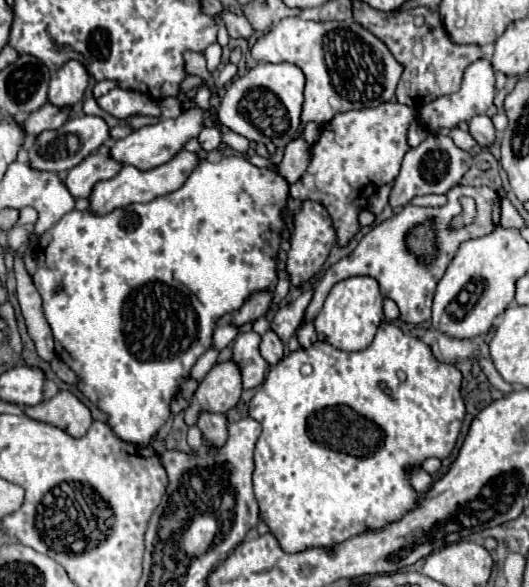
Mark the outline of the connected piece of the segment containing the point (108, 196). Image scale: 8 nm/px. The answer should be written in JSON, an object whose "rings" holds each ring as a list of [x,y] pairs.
{"rings":[[[182,150],[170,162],[166,162],[158,168],[152,168],[152,170],[138,170],[136,166],[126,164],[114,178],[94,184],[92,194],[90,194],[90,212],[102,216],[102,214],[108,214],[116,208],[134,204],[134,202],[150,202],[156,196],[170,194],[170,190],[178,190],[178,186],[182,186],[182,182],[186,180],[186,174],[190,174],[190,170],[194,170],[196,164],[198,164],[196,154],[192,154],[188,150]]]}

